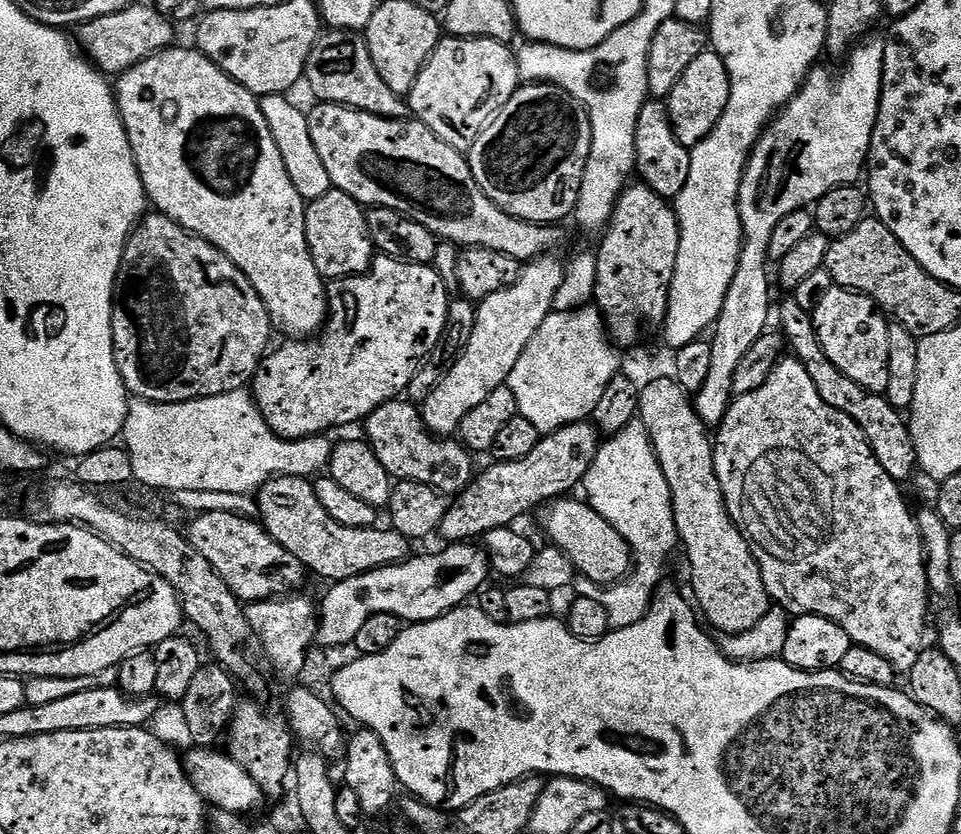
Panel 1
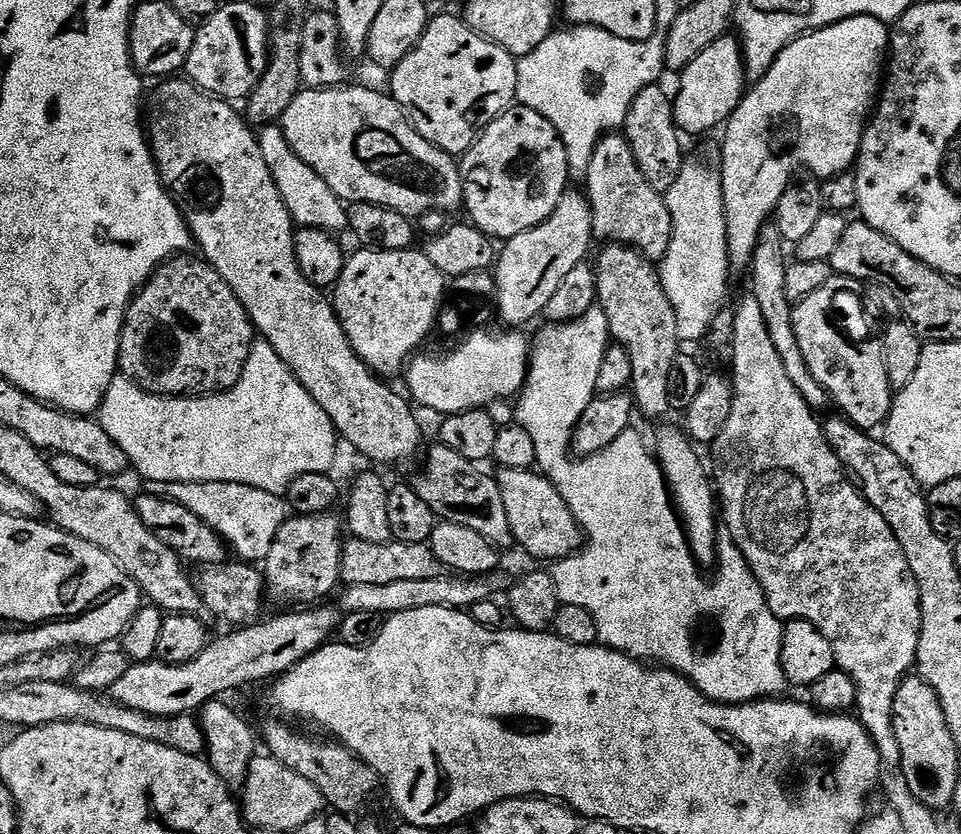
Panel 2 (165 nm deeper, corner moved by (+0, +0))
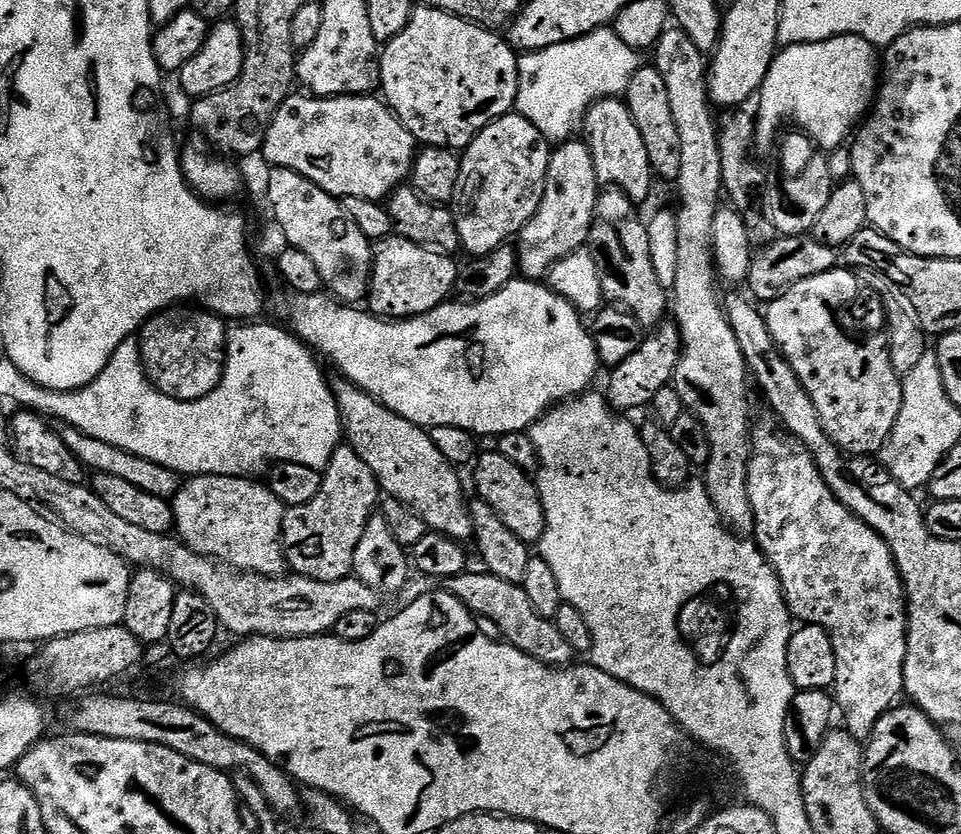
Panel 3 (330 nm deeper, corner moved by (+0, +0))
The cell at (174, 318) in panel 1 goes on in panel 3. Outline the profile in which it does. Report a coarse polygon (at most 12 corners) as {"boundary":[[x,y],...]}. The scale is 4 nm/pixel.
{"boundary":[[196,306],[138,333],[148,381],[201,400],[224,377],[229,325]]}

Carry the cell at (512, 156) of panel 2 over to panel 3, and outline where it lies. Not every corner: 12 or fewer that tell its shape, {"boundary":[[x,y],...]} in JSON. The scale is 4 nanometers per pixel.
{"boundary":[[499,116],[463,149],[454,211],[475,258],[519,237],[550,141]]}

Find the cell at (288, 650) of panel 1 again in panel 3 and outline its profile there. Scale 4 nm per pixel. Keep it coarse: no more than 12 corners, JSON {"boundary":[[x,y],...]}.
{"boundary":[[351,446],[322,490],[285,511],[284,558],[297,576],[352,575],[382,493]]}

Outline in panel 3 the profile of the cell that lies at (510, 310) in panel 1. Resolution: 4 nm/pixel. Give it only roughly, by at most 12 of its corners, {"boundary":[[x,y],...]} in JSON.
{"boundary":[[583,139],[549,155],[544,197],[518,237],[543,281],[587,245],[602,185]]}

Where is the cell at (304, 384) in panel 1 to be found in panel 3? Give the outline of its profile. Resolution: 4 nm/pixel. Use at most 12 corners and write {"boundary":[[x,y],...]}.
{"boundary":[[398,235],[374,244],[367,307],[391,321],[453,295],[451,255]]}

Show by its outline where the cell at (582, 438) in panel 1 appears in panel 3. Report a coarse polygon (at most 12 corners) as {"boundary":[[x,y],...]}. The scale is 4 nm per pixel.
{"boundary":[[672,322],[611,369],[608,403],[647,409],[673,383],[682,337]]}

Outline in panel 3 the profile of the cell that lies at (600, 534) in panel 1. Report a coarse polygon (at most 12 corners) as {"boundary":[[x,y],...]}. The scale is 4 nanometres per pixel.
{"boundary":[[492,450],[476,493],[529,546],[546,514],[537,481]]}

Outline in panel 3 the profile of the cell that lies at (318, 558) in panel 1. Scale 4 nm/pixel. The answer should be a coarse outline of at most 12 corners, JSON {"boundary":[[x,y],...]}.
{"boundary":[[487,570],[443,581],[473,616],[551,668],[571,665],[570,642],[521,585]]}

